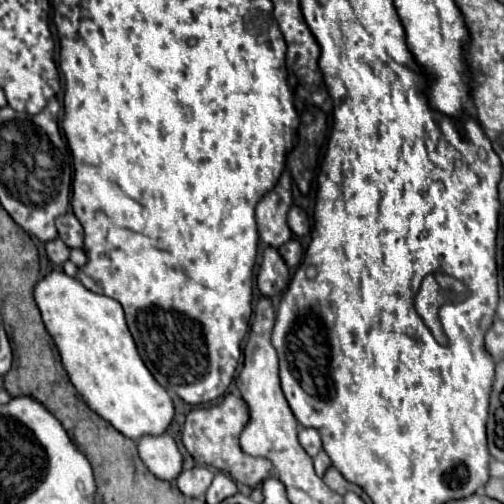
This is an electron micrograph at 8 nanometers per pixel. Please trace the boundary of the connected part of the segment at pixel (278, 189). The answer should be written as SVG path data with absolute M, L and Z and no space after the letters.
M285 170L275 188L267 192L255 208L259 236L265 244L279 248L291 238L291 230L287 226L287 210L291 208L291 202L293 202L291 176Z

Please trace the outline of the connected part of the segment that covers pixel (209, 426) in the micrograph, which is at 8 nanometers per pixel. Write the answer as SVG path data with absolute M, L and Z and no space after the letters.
M227 394L221 404L209 406L209 408L193 408L187 414L183 432L181 432L181 442L187 448L187 452L193 456L195 462L213 466L225 474L229 474L233 480L239 480L251 488L261 484L271 470L271 462L267 458L253 458L245 454L239 448L239 434L245 428L249 420L249 408L243 398Z

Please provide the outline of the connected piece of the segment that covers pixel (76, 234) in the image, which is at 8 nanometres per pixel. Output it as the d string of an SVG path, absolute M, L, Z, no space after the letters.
M69 210L67 214L59 216L55 220L59 238L69 246L69 248L81 248L83 246L83 228L81 222L75 218L75 214Z

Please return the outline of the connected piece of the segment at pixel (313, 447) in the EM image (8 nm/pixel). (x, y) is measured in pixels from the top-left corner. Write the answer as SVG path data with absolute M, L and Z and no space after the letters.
M301 428L299 430L299 442L309 456L315 456L321 450L321 436L313 428Z

